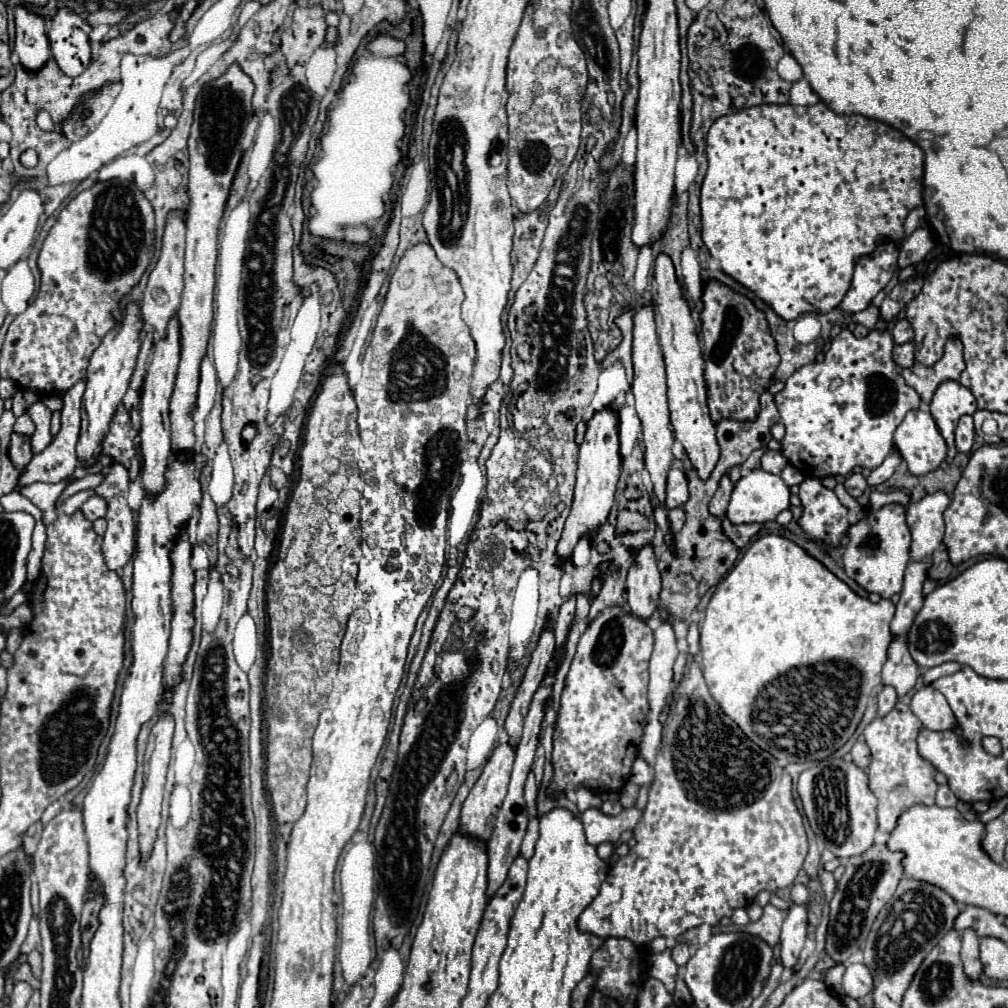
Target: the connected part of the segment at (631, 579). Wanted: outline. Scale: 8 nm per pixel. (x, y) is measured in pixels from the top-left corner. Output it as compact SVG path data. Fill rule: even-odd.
M651 545L639 551L635 565L631 565L627 575L627 603L629 615L647 621L659 603L661 577L657 569L657 555Z

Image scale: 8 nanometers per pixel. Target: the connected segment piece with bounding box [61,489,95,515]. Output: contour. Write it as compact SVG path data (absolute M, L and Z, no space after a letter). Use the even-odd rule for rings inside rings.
M87 489L87 491L81 491L81 493L77 493L77 495L71 495L71 497L67 497L63 503L61 503L61 511L65 513L65 515L71 515L71 513L75 513L87 499L91 499L95 495L95 489Z

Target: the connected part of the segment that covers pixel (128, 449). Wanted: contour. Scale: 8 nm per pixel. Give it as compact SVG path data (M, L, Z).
M123 405L117 409L109 433L103 439L103 455L111 455L113 461L123 461L123 465L129 467L129 461L135 453L139 453L139 445L133 443L137 437L137 431L131 425L129 411L123 409Z

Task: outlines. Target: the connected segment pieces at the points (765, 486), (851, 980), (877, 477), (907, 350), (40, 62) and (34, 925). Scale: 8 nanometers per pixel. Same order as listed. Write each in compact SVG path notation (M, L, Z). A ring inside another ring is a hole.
M757 469L735 483L727 519L733 525L765 523L773 521L785 509L789 509L789 487L779 475Z
M851 963L847 965L847 971L843 975L843 989L849 997L861 999L873 989L873 979L869 969L863 963Z
M893 451L885 461L883 461L883 465L879 467L879 469L873 469L871 471L871 475L867 477L867 483L871 485L871 487L877 487L877 485L881 485L881 483L885 483L893 473L895 473L895 469L901 465L901 455L897 453L897 451Z
M903 343L903 345L895 345L893 349L893 361L899 365L899 367L911 367L915 363L915 357L913 357L913 351L915 351L915 345L913 343Z
M17 7L15 27L17 27L15 53L19 55L19 63L29 73L37 73L51 59L51 49L45 37L43 19L27 11L25 7Z
M33 917L33 921L29 923L29 935L27 935L27 939L25 939L21 951L23 951L23 953L31 953L33 949L39 949L39 945L41 945L41 937L39 937L39 921L37 921L37 917Z

